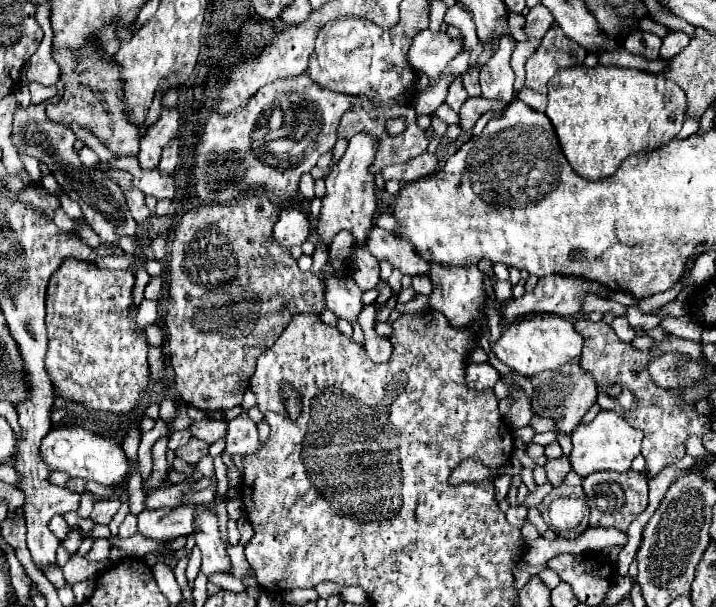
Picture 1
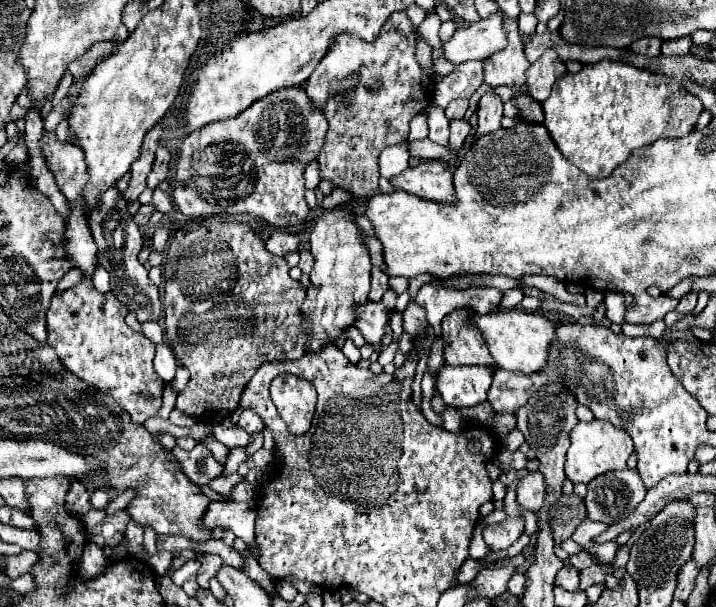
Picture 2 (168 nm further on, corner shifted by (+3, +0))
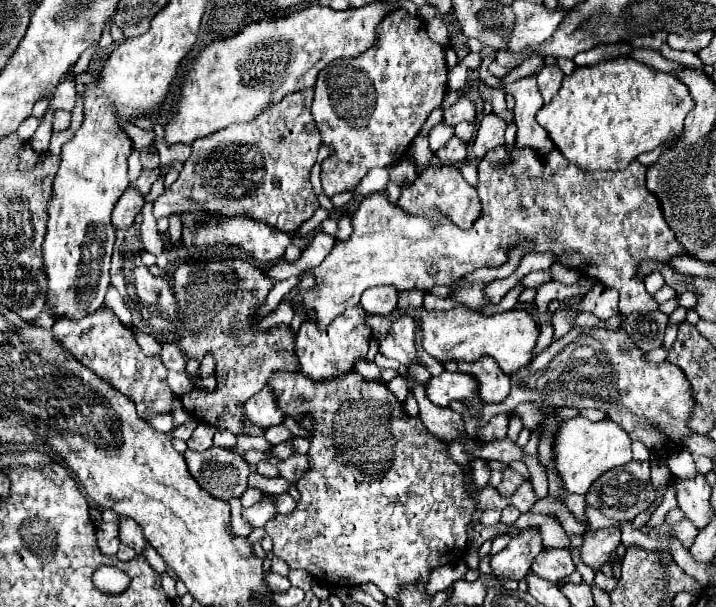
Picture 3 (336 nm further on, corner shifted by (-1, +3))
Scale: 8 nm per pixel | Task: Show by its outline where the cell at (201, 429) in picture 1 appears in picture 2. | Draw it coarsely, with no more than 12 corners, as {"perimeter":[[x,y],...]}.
{"perimeter":[[229,418],[215,424],[215,438],[229,448],[251,444],[251,436]]}

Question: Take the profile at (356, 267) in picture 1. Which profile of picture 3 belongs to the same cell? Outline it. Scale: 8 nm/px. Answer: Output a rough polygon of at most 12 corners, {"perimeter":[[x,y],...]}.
{"perimeter":[[371,287],[361,295],[369,315],[389,315],[397,309],[395,287]]}

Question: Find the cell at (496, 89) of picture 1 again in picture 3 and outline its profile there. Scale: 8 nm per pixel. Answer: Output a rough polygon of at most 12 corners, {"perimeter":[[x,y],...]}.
{"perimeter":[[499,115],[481,117],[473,153],[481,159],[503,145],[507,125]]}

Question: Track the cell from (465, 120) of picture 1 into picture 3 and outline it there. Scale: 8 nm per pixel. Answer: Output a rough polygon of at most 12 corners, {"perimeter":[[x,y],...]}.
{"perimeter":[[453,135],[435,155],[447,163],[467,157],[467,143]]}

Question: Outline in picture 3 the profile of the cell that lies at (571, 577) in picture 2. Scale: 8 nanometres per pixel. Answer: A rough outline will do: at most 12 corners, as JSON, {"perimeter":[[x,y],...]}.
{"perimeter":[[547,549],[531,571],[559,585],[575,571],[567,549]]}

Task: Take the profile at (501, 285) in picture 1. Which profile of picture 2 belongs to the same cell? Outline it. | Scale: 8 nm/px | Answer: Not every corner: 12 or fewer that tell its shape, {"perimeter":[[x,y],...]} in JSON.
{"perimeter":[[507,290],[501,308],[517,308],[523,300],[521,290]]}

